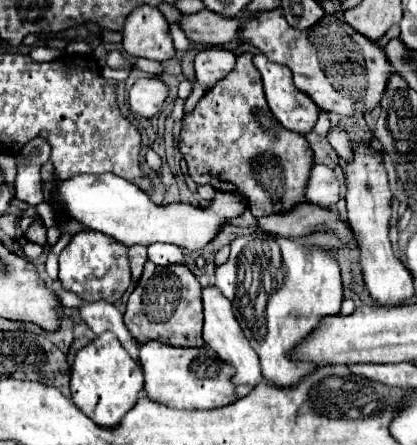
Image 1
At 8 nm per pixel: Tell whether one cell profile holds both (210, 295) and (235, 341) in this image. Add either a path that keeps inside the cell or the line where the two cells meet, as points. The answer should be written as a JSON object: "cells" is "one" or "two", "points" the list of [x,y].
{"cells":"one","points":[[216,325]]}

